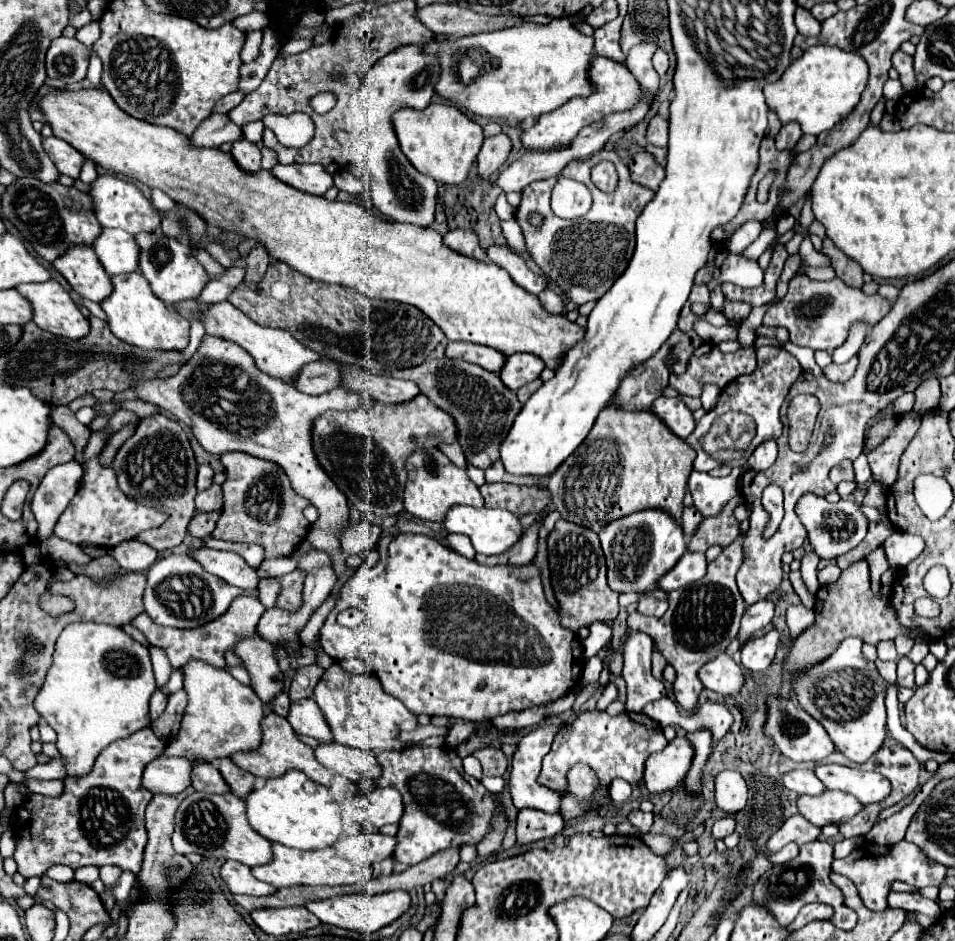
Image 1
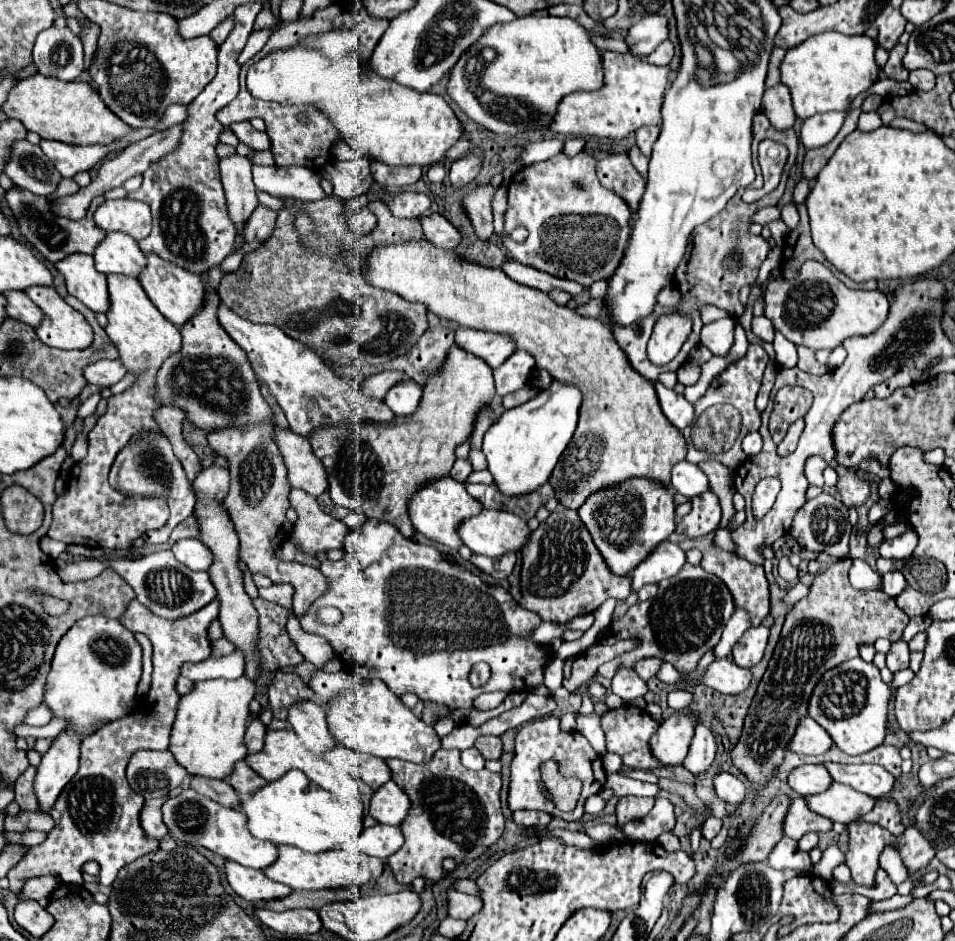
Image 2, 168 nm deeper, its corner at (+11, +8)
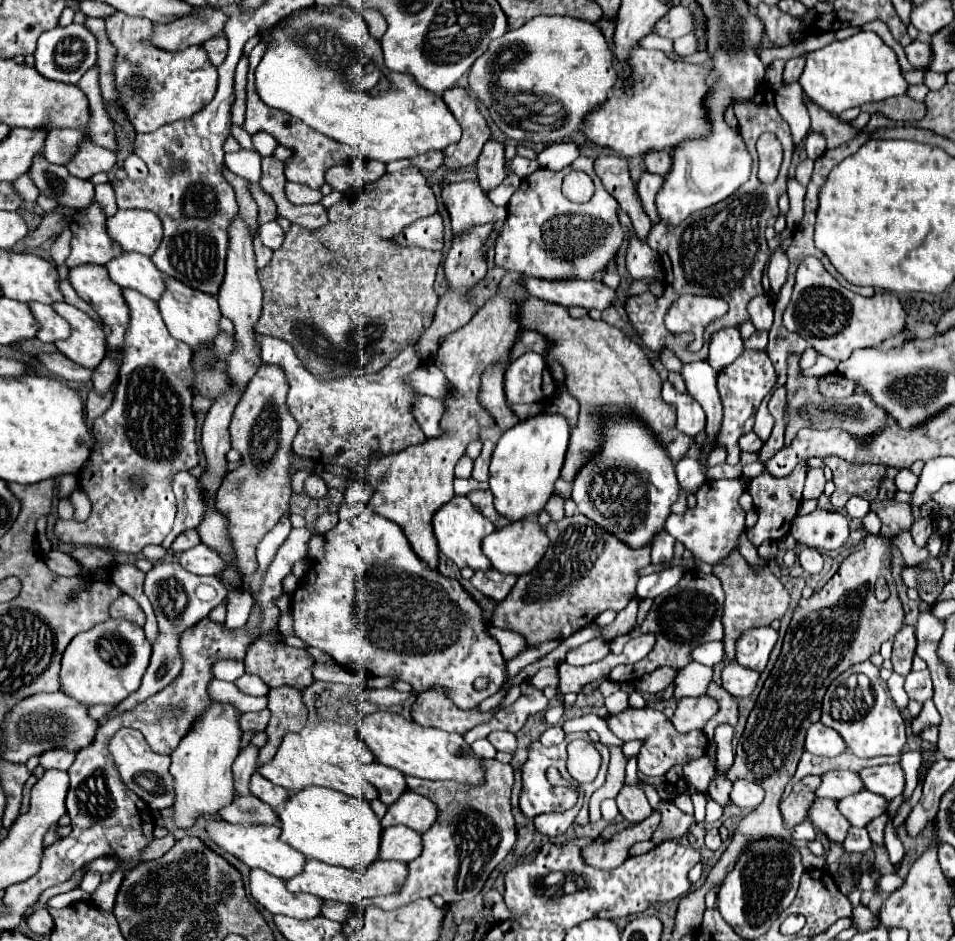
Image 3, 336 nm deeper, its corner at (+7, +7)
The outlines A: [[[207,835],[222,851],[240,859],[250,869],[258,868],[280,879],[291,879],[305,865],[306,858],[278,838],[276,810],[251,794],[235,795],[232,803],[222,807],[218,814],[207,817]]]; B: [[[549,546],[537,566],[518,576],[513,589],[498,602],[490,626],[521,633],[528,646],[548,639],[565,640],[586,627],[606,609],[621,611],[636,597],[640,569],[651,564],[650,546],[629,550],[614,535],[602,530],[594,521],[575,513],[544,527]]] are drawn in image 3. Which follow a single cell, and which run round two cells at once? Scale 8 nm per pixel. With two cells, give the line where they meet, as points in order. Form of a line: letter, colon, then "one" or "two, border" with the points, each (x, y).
A: two, border (217, 815), (231, 822), (277, 824)
B: one

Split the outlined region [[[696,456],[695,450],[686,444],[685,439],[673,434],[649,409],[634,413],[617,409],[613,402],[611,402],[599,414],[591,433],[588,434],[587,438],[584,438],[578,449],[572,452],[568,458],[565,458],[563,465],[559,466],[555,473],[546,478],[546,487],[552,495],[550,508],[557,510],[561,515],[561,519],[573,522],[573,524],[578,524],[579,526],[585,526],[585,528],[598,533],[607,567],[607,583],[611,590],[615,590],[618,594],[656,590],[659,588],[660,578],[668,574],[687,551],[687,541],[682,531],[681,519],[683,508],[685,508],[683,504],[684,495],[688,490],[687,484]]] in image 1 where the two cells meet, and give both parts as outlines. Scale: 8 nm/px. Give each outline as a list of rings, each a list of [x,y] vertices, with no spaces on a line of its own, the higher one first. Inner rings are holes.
[[[611,402],[599,414],[591,433],[578,449],[546,478],[546,487],[552,495],[550,508],[557,510],[561,519],[597,533],[613,519],[642,510],[663,510],[681,523],[684,495],[696,456],[695,450],[686,444],[685,439],[673,434],[649,409],[634,413],[617,409]]]
[[[642,510],[624,515],[624,518],[613,519],[604,525],[598,537],[605,557],[608,587],[618,594],[656,590],[659,588],[660,578],[668,574],[687,551],[687,541],[681,523],[672,518],[672,515],[665,514],[663,510]]]

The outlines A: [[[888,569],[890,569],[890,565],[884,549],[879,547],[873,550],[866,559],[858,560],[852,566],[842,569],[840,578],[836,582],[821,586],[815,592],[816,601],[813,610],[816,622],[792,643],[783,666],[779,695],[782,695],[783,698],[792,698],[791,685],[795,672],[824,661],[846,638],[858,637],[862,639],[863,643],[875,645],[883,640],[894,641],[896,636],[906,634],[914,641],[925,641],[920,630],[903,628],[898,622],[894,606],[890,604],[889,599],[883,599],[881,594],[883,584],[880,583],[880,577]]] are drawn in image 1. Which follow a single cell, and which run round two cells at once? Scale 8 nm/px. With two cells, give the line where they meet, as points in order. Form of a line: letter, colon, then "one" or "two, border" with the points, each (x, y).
A: two, border (866, 559), (870, 588), (882, 599)

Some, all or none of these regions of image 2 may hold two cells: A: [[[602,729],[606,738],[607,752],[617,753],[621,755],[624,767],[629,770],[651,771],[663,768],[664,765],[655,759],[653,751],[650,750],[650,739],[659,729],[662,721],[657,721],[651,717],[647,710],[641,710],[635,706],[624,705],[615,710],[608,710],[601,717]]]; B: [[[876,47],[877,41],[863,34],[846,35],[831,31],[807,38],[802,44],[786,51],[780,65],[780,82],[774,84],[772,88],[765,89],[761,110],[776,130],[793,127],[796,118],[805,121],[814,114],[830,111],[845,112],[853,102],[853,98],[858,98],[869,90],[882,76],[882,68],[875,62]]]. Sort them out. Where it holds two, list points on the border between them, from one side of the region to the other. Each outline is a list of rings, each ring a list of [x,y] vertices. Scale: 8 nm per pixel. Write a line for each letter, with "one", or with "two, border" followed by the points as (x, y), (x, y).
A: one
B: two, border (780, 82), (788, 88), (793, 103), (793, 113), (796, 117)

